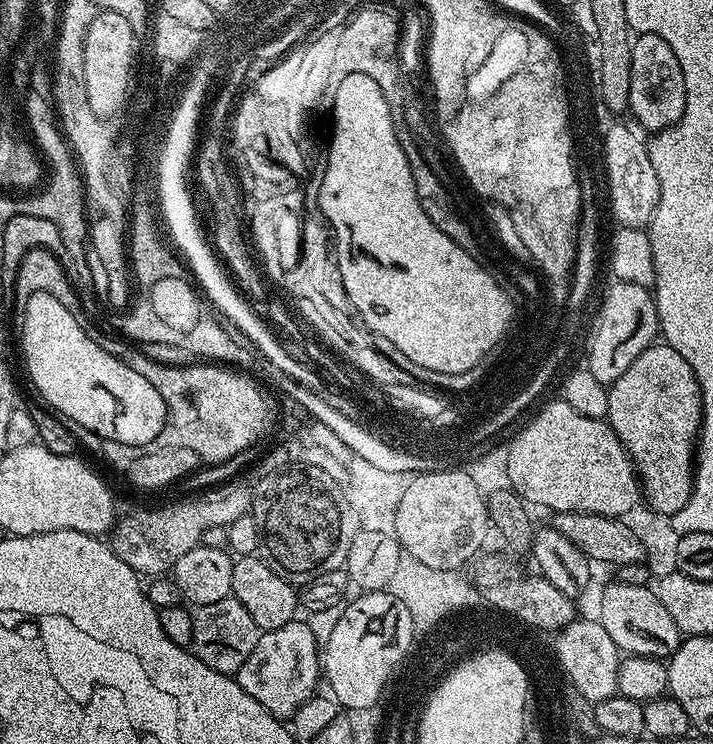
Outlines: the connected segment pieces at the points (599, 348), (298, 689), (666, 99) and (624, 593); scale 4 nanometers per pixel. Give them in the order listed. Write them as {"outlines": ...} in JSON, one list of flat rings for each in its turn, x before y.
{"outlines":[[[621,280,613,285,600,304,600,313,596,318,594,316,594,323,586,340,586,367,590,374,594,374,594,378,598,378,598,382,609,386,618,378,622,378,622,374,630,370,630,362,634,362,634,358,638,358,642,350,657,343,660,336,660,319,656,313,655,295,643,284]],[[295,619,286,626,278,626,278,630,261,632,254,654,242,662,234,679,274,719,288,722,307,700,317,695,319,688,316,687,319,684,321,687,322,652,307,623]],[[659,31,639,33,632,41,632,53,630,54,630,98,627,111,641,124,639,127,645,133,655,134,664,128,672,128,682,118,686,110,686,82,682,78,682,66,678,66,678,58,670,45,660,37]],[[620,580,617,584,608,584,600,592,600,625,614,638,614,646,621,653,630,656,649,656,655,660,671,658,678,650,682,639,680,628,670,618,666,606,656,596,651,587,644,584,627,584]]]}

